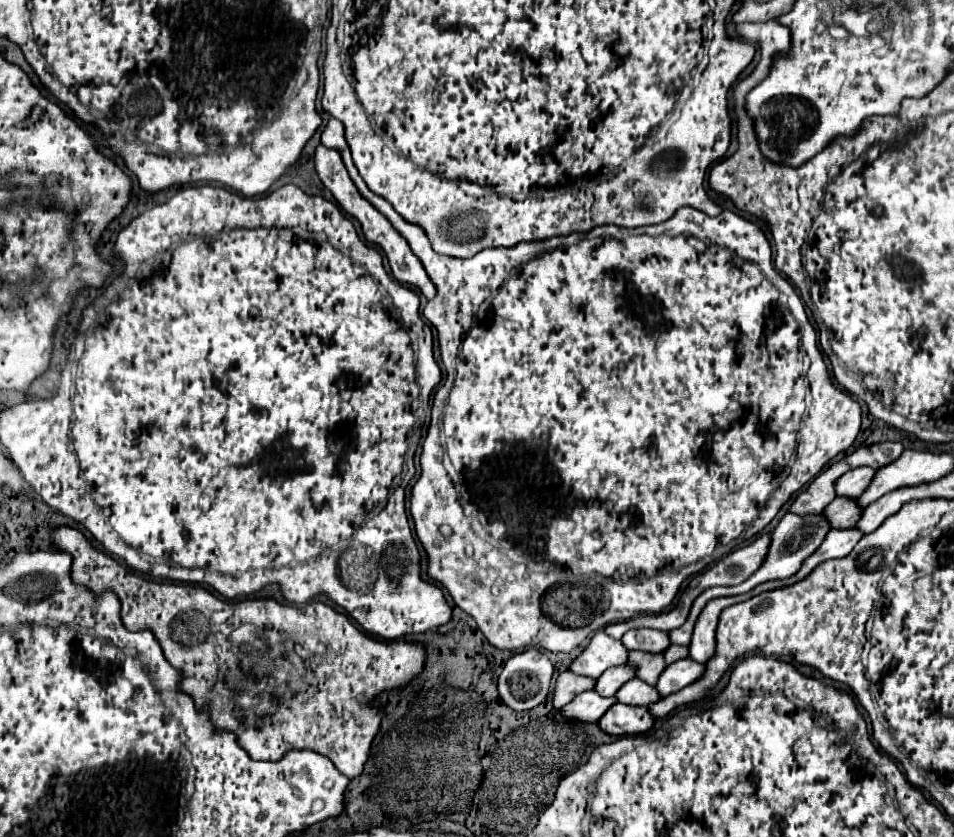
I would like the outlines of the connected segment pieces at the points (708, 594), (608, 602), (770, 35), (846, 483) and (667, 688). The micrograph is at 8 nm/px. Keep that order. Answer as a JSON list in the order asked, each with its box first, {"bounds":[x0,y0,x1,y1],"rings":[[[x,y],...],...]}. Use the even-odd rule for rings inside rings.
[{"bounds":[670,512,830,646],"rings":[[[788,512],[788,514],[780,520],[780,524],[776,526],[776,530],[772,532],[772,540],[770,540],[770,550],[768,550],[768,554],[766,554],[766,562],[762,562],[762,566],[758,568],[758,572],[752,574],[746,582],[742,582],[742,584],[738,584],[738,586],[730,586],[730,588],[726,588],[726,586],[714,586],[714,588],[710,588],[710,590],[704,590],[704,592],[694,600],[686,622],[684,622],[678,630],[670,630],[670,642],[672,642],[672,644],[688,646],[690,636],[692,636],[694,622],[696,622],[696,618],[698,618],[702,606],[706,606],[708,600],[720,598],[720,596],[742,594],[742,592],[748,592],[748,590],[752,590],[754,586],[758,586],[758,584],[762,584],[762,582],[780,580],[780,578],[790,578],[792,574],[796,574],[796,572],[800,570],[802,562],[822,544],[822,540],[824,540],[824,536],[828,534],[828,530],[830,530],[830,526],[828,526],[828,522],[826,522],[820,514],[814,514],[814,516],[796,516],[796,514],[790,514],[790,512]]]},{"bounds":[322,120,860,652],"rings":[[[328,120],[322,130],[322,144],[340,152],[360,194],[410,242],[410,248],[436,286],[436,296],[428,300],[424,318],[438,330],[446,382],[434,394],[432,420],[420,454],[420,478],[410,492],[410,514],[416,536],[428,554],[428,578],[438,580],[450,592],[454,604],[476,620],[480,632],[494,648],[522,650],[536,646],[548,652],[570,652],[592,632],[608,624],[634,618],[636,614],[662,612],[688,576],[728,554],[748,532],[754,536],[778,514],[794,492],[820,474],[836,454],[846,452],[854,444],[860,432],[860,404],[832,384],[822,354],[816,348],[816,332],[804,314],[804,302],[800,320],[800,314],[792,312],[792,304],[788,302],[796,294],[794,288],[772,266],[770,242],[756,224],[742,216],[724,210],[720,216],[710,218],[700,210],[684,206],[670,220],[656,226],[630,230],[604,224],[590,232],[522,242],[514,248],[486,248],[468,260],[460,260],[434,252],[420,226],[404,222],[390,202],[366,186],[352,162],[340,120]],[[806,378],[812,392],[812,406],[804,418]],[[454,466],[466,466],[466,474],[458,474]],[[478,466],[494,466],[494,470],[478,470]],[[461,498],[472,498],[478,504],[476,516],[465,515]],[[442,524],[452,528],[450,536],[440,532]]]},{"bounds":[732,20,790,100],"rings":[[[768,20],[768,22],[756,22],[756,24],[738,24],[736,34],[740,38],[744,38],[746,42],[760,44],[758,66],[754,68],[752,74],[748,74],[744,80],[740,80],[732,92],[734,100],[742,100],[744,94],[768,74],[774,54],[778,54],[790,46],[790,30],[786,26],[780,26],[776,20]]]},{"bounds":[834,466,876,498],"rings":[[[862,466],[862,468],[854,468],[846,474],[842,474],[842,478],[838,478],[838,482],[834,482],[836,496],[844,496],[844,498],[860,496],[868,488],[874,472],[876,472],[874,468]]]},{"bounds":[656,658,704,698],"rings":[[[684,658],[684,660],[678,660],[678,662],[672,662],[670,666],[666,666],[666,670],[658,676],[658,682],[656,682],[656,690],[658,694],[664,698],[672,692],[678,692],[682,690],[684,686],[692,684],[694,680],[698,680],[704,672],[704,664],[698,664],[694,662],[692,658]]]}]

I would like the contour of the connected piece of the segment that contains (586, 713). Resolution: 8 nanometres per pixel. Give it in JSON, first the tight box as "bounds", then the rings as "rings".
{"bounds":[560,690,616,722],"rings":[[[594,690],[578,694],[570,704],[566,704],[560,714],[566,720],[578,720],[578,722],[598,722],[600,716],[616,704],[616,698],[602,698]]]}

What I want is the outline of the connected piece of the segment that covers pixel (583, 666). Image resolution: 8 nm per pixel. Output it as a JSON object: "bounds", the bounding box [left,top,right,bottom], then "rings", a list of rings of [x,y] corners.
{"bounds":[570,630,628,678],"rings":[[[602,630],[596,632],[590,640],[590,644],[584,648],[584,652],[570,664],[570,672],[578,676],[598,678],[606,668],[620,666],[626,662],[628,650],[622,646],[620,640],[614,640],[606,636]]]}

